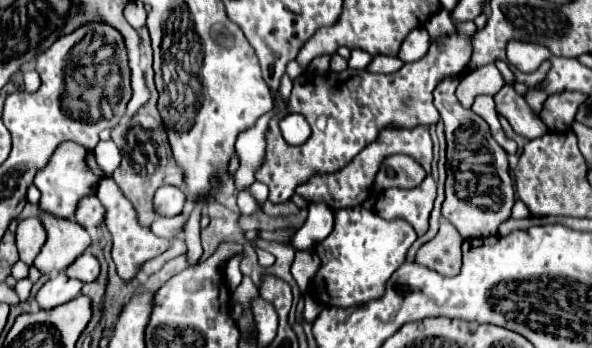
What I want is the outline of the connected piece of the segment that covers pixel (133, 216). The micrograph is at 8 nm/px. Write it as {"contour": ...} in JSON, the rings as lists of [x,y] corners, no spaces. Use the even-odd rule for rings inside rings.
{"contour":[[[105,176],[103,182],[99,182],[97,198],[103,202],[103,206],[105,206],[105,210],[107,210],[107,222],[105,222],[105,224],[107,224],[109,232],[111,232],[111,236],[113,236],[113,252],[111,252],[111,254],[113,254],[113,262],[115,262],[115,266],[117,266],[117,274],[121,276],[121,280],[131,282],[133,278],[137,278],[139,268],[141,268],[147,260],[151,260],[151,258],[163,254],[163,252],[169,248],[169,240],[155,236],[149,228],[145,228],[145,226],[139,224],[137,212],[135,212],[133,204],[123,196],[121,188],[115,184],[113,178],[107,178],[107,176]]]}

